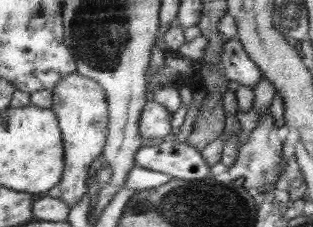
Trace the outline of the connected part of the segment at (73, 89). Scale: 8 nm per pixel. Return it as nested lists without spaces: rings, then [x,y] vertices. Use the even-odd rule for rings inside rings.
[[[76,71],[66,76],[56,88],[52,89],[52,98],[51,109],[57,114],[64,136],[65,173],[60,183],[50,189],[47,195],[68,202],[72,209],[74,204],[78,204],[78,200],[82,200],[84,179],[90,169],[88,163],[94,163],[94,157],[104,151],[105,141],[108,139],[108,97],[101,83]]]

